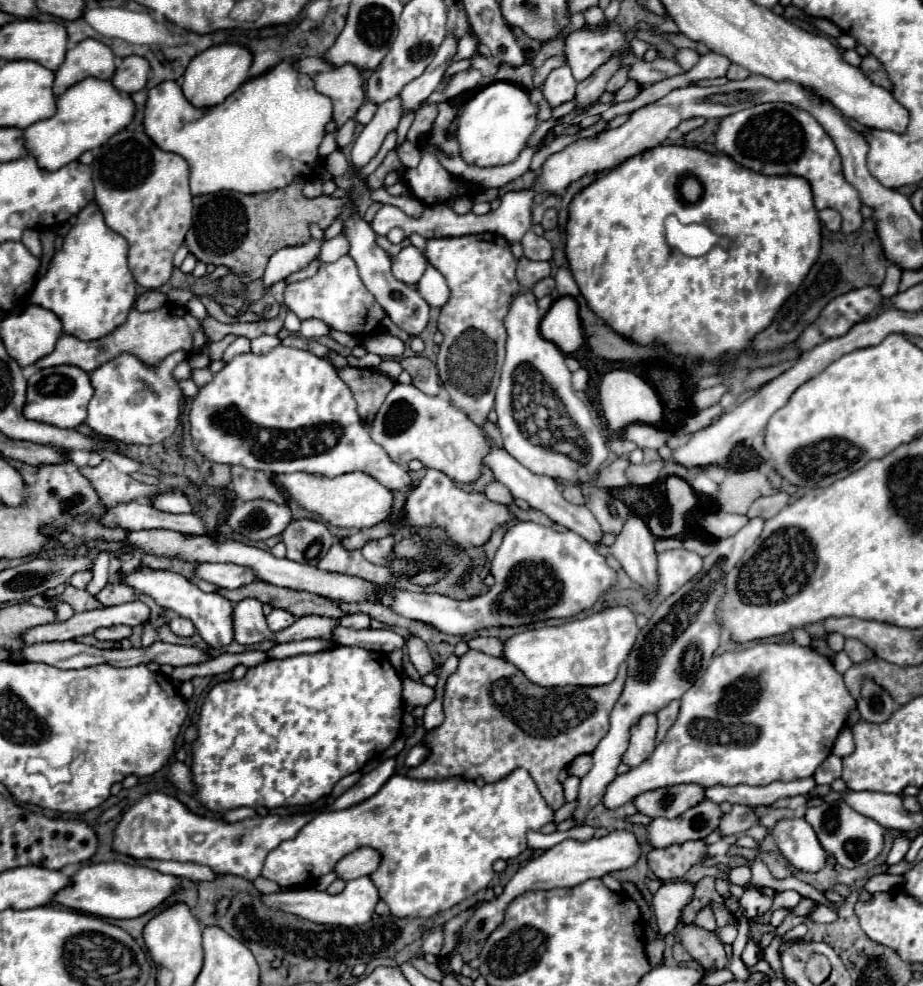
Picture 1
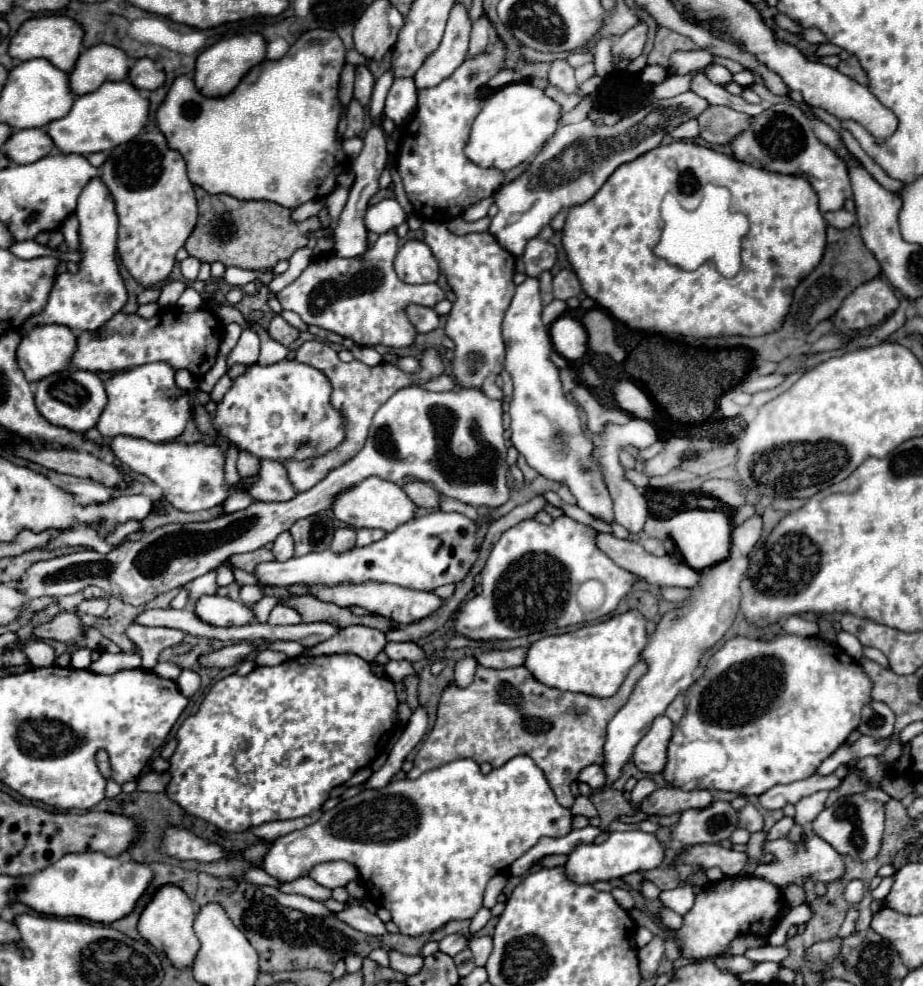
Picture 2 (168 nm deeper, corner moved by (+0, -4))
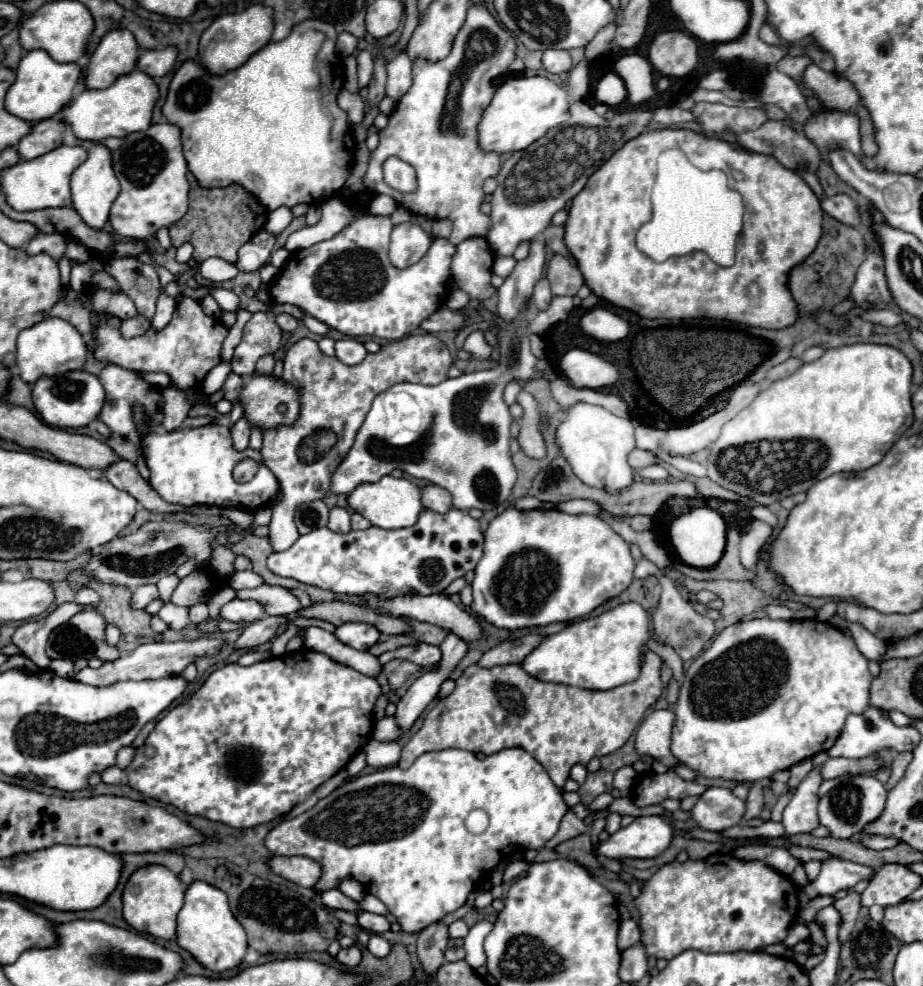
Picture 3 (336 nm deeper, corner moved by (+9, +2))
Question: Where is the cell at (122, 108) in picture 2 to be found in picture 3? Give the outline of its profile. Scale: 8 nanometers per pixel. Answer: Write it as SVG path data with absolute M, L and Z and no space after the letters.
M132 70L130 74L118 76L116 82L106 90L84 90L78 96L74 96L62 108L62 122L70 126L70 130L78 140L100 142L108 136L124 138L130 132L140 132L150 126L152 108L156 100L158 100L158 86L154 84L154 80L144 72Z

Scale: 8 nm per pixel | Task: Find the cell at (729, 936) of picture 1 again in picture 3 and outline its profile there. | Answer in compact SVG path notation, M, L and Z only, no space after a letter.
M794 924L794 926L788 930L788 936L786 936L786 940L782 940L782 944L788 946L788 948L792 948L794 944L804 942L804 940L810 940L808 928L806 928L804 924Z

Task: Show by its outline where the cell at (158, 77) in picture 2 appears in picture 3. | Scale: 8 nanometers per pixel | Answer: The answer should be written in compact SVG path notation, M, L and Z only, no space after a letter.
M162 48L162 50L142 50L136 60L136 68L150 78L160 78L168 74L176 60L176 48Z

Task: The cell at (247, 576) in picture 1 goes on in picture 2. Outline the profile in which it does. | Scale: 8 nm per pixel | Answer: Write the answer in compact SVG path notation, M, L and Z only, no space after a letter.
M435 510L427 516L419 516L413 522L399 526L395 532L389 532L383 540L367 544L363 548L355 546L347 552L333 552L327 548L285 562L263 562L257 566L255 576L269 586L335 586L379 582L397 584L411 590L433 592L439 586L461 582L471 572L477 554L477 524L461 512Z

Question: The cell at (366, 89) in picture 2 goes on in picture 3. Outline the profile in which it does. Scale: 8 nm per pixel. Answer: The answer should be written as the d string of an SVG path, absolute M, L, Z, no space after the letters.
M368 50L358 52L356 60L358 60L358 84L360 84L360 88L366 88L368 82L370 82L370 78L372 78L374 60L372 60L372 56L370 56Z

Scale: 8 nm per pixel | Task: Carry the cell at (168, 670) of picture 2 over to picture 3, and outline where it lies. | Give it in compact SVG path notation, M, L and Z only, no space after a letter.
M200 638L194 642L154 642L154 644L142 644L142 648L136 648L130 652L130 656L120 656L114 662L106 662L102 668L94 670L90 666L78 670L74 674L76 680L92 686L108 686L118 680L146 680L146 678L166 678L166 676L178 676L190 662L194 662L196 656L202 654L218 654L222 648L220 640L212 638Z

